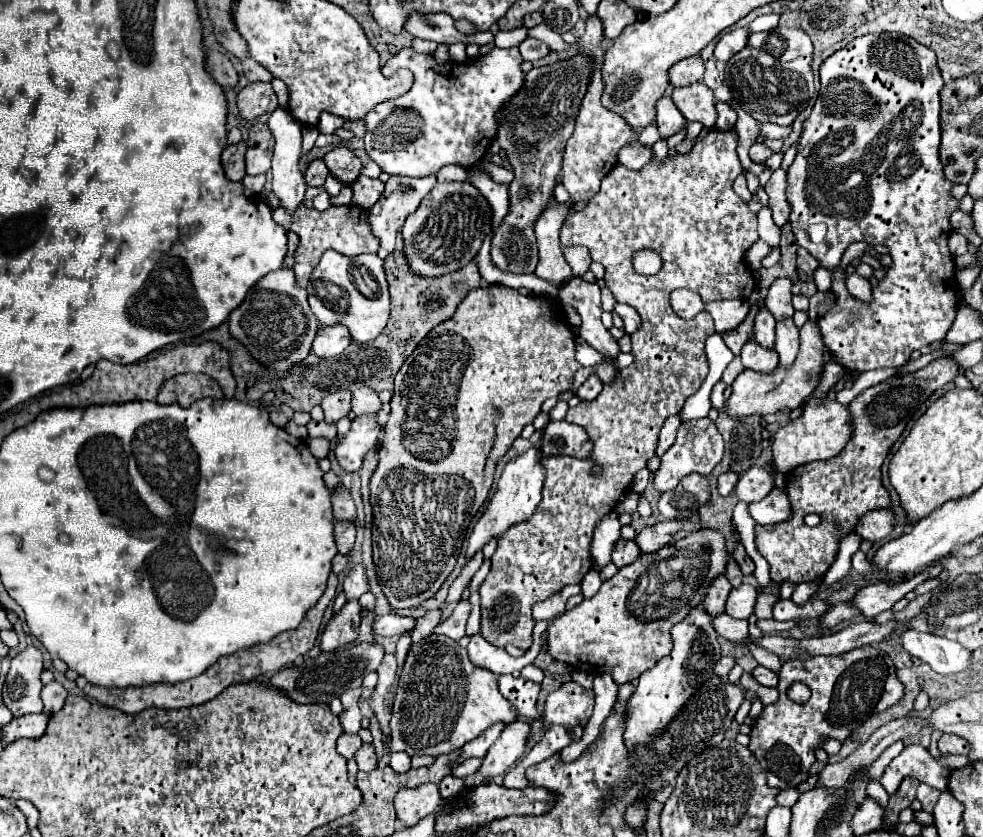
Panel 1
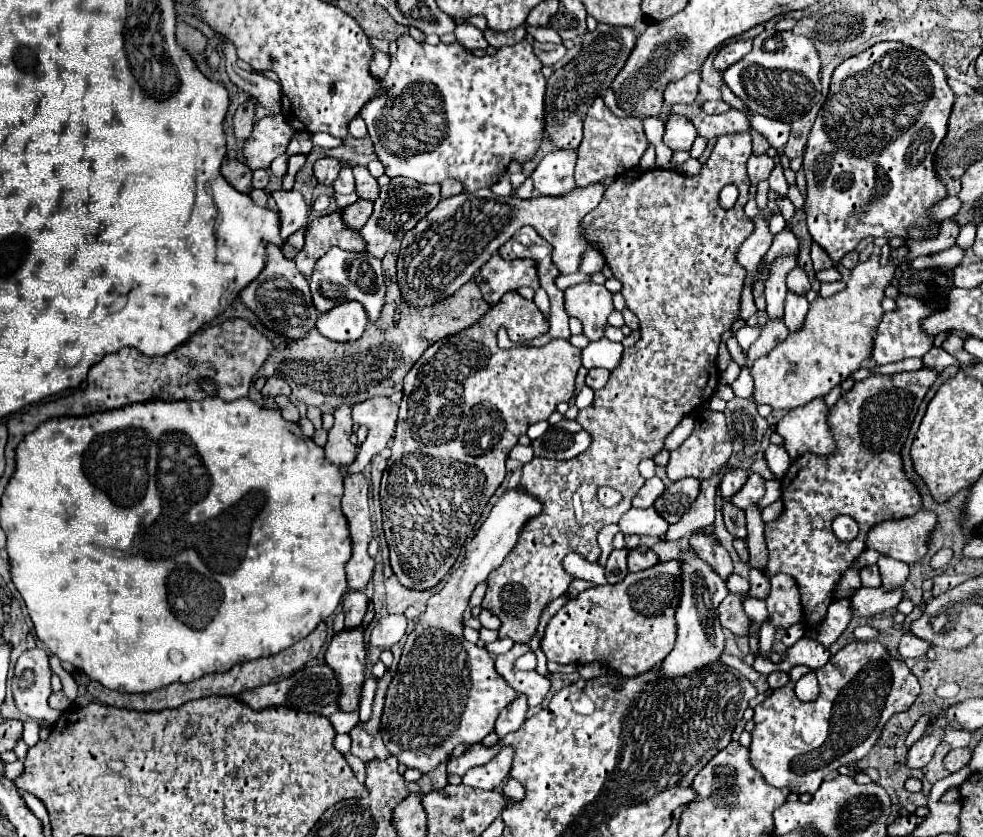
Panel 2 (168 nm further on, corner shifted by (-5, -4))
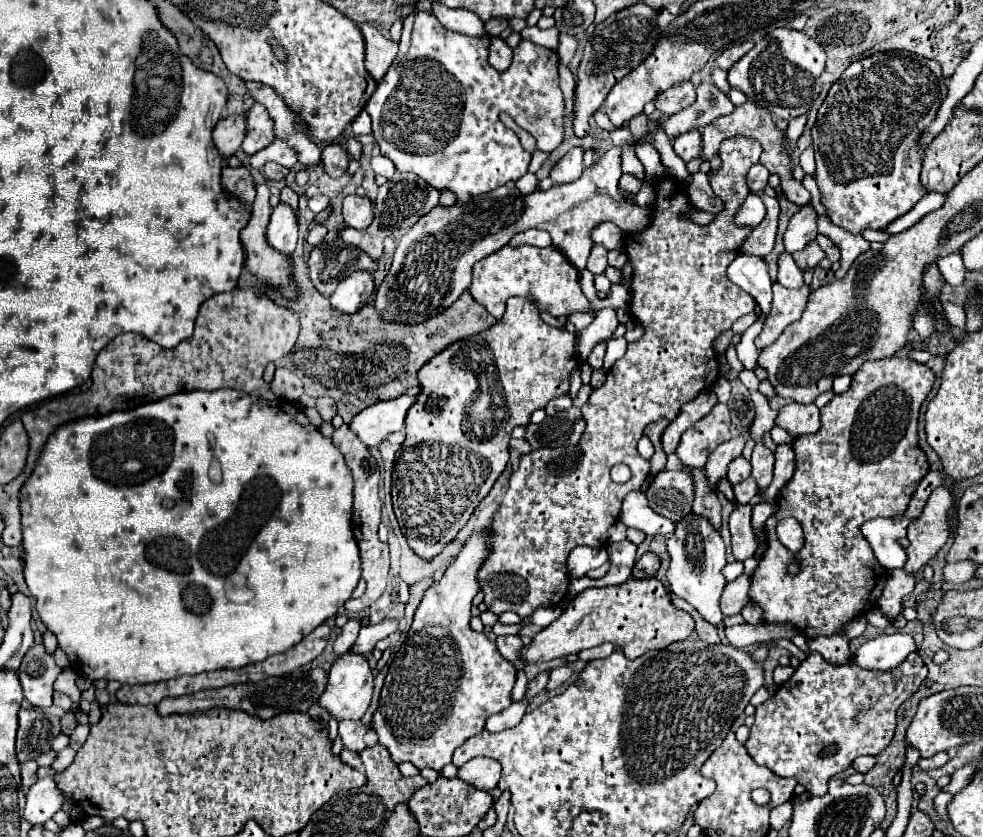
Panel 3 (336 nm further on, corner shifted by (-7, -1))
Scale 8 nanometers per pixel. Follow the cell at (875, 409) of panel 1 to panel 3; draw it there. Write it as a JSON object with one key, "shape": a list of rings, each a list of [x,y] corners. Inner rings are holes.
{"shape":[[[893,355],[893,357],[889,357],[889,359],[865,363],[865,365],[853,375],[851,387],[849,387],[845,393],[835,395],[835,397],[821,409],[821,429],[819,429],[815,435],[801,435],[797,441],[793,441],[793,451],[795,451],[795,455],[797,455],[795,473],[793,473],[793,477],[789,479],[789,483],[779,491],[779,497],[777,497],[779,509],[777,509],[777,513],[771,515],[771,517],[767,519],[767,529],[765,529],[765,533],[767,533],[767,551],[763,553],[763,557],[761,557],[761,561],[759,561],[759,567],[755,569],[755,573],[753,573],[753,577],[751,577],[751,589],[749,589],[751,601],[757,603],[757,605],[763,609],[765,621],[773,621],[773,623],[793,623],[793,625],[799,629],[799,633],[805,635],[805,637],[833,635],[833,633],[841,631],[841,627],[843,627],[847,621],[851,621],[851,619],[863,615],[865,611],[869,611],[869,609],[877,603],[877,599],[879,599],[879,595],[881,595],[881,591],[883,591],[883,587],[885,587],[885,581],[887,581],[887,571],[885,571],[883,567],[879,567],[879,561],[875,559],[875,555],[873,555],[871,545],[867,543],[867,539],[863,539],[859,527],[861,527],[865,521],[869,521],[869,519],[903,515],[903,511],[905,511],[907,505],[909,505],[911,495],[915,493],[915,489],[917,489],[917,485],[921,483],[921,479],[927,475],[927,471],[929,471],[927,457],[925,457],[925,453],[917,447],[917,417],[919,417],[919,407],[921,407],[923,399],[927,397],[927,393],[931,391],[933,383],[935,383],[935,373],[933,373],[927,365],[921,365],[921,363],[917,363],[917,361],[909,359],[909,357],[897,357],[897,355]],[[785,517],[795,517],[795,519],[801,523],[803,533],[805,533],[805,545],[803,545],[803,549],[801,549],[799,555],[797,555],[797,557],[799,557],[799,575],[795,575],[795,577],[787,575],[787,563],[793,561],[795,557],[793,557],[791,551],[787,551],[787,549],[779,543],[779,539],[777,539],[777,535],[775,535],[777,521],[781,521],[781,519],[785,519]]]}

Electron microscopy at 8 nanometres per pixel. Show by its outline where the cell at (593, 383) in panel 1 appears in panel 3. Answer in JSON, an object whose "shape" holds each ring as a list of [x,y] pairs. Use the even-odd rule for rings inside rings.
{"shape":[[[599,343],[599,347],[595,347],[595,351],[591,351],[587,363],[593,369],[601,369],[603,367],[603,355],[605,355],[605,343]]]}

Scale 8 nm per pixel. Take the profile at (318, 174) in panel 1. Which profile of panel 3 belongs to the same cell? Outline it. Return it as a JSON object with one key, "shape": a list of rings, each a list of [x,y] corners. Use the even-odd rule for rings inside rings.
{"shape":[[[339,143],[327,145],[327,147],[323,149],[323,153],[321,153],[321,165],[323,165],[325,173],[327,173],[329,177],[333,177],[333,179],[335,179],[335,177],[341,177],[341,175],[345,173],[347,163],[349,163],[349,155],[347,155],[347,151],[343,149],[343,145],[339,145]]]}

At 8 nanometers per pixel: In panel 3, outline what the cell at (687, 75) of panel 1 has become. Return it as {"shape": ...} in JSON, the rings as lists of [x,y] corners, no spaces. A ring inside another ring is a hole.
{"shape":[[[681,81],[679,85],[673,85],[667,91],[661,91],[655,97],[655,107],[665,117],[669,117],[669,115],[675,115],[675,113],[683,111],[693,101],[695,101],[695,85],[691,81]]]}

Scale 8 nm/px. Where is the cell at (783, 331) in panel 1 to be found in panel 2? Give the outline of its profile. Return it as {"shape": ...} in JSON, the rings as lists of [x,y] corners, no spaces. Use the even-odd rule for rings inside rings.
{"shape":[[[789,290],[785,296],[785,324],[791,332],[801,328],[805,316],[807,316],[807,310],[809,310],[807,298],[803,294],[793,294]]]}

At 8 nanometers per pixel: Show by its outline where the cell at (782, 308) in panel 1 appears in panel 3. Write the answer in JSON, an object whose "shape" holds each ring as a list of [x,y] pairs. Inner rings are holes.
{"shape":[[[813,241],[813,243],[809,243],[809,245],[807,245],[807,249],[803,249],[803,251],[795,253],[795,255],[793,255],[793,259],[795,259],[795,263],[797,263],[797,267],[799,267],[801,271],[807,271],[807,269],[817,267],[817,265],[819,265],[819,261],[821,261],[821,259],[825,259],[825,253],[823,253],[823,251],[821,251],[821,247]]]}

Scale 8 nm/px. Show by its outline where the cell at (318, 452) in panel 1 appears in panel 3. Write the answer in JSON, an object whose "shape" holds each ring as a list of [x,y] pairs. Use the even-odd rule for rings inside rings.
{"shape":[[[341,425],[339,429],[335,429],[333,433],[333,445],[343,453],[345,457],[345,465],[351,469],[353,473],[353,481],[355,481],[355,491],[353,491],[353,533],[357,535],[357,545],[359,545],[359,551],[361,551],[361,575],[363,579],[367,581],[367,589],[365,593],[355,599],[355,601],[347,601],[345,603],[345,609],[349,613],[355,613],[355,611],[361,611],[361,609],[367,609],[369,605],[373,605],[385,591],[385,585],[387,585],[387,571],[389,571],[389,549],[385,543],[379,541],[377,537],[377,527],[381,523],[381,501],[379,501],[379,495],[377,495],[377,485],[379,485],[379,479],[381,479],[381,473],[377,469],[377,463],[375,459],[369,455],[367,447],[359,441],[359,437],[349,429],[349,425]]]}

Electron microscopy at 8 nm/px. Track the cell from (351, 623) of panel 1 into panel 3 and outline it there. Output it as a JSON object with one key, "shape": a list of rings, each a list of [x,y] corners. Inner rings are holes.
{"shape":[[[343,653],[335,659],[331,671],[329,671],[329,683],[325,693],[319,699],[319,705],[325,707],[333,717],[337,717],[339,721],[343,719],[353,719],[359,721],[365,711],[369,709],[371,703],[371,695],[373,695],[373,673],[371,667],[367,663],[367,659],[359,653]]]}

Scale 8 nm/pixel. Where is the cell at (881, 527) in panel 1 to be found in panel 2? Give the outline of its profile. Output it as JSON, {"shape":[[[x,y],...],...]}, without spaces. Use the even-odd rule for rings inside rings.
{"shape":[[[919,510],[915,516],[903,520],[887,520],[869,530],[867,548],[895,560],[915,564],[927,554],[935,526],[937,514],[933,510]]]}

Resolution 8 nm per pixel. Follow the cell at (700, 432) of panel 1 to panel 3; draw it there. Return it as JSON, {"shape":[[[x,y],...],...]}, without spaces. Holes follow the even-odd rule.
{"shape":[[[717,403],[703,419],[699,419],[693,427],[689,427],[681,435],[679,447],[675,451],[679,461],[691,469],[703,469],[707,457],[715,451],[715,447],[731,439],[729,427],[731,427],[729,407]]]}

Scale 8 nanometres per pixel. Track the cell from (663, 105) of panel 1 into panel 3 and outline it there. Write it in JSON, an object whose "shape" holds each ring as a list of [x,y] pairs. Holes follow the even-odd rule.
{"shape":[[[691,129],[683,135],[677,135],[673,139],[673,149],[683,161],[691,161],[701,153],[701,133],[697,129]]]}

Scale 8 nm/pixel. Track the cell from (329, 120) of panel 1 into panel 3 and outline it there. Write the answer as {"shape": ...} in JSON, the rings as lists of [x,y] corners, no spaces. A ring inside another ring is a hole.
{"shape":[[[361,111],[355,117],[355,121],[351,123],[351,129],[353,129],[355,135],[367,135],[367,133],[371,133],[371,119],[369,119],[367,111]]]}

